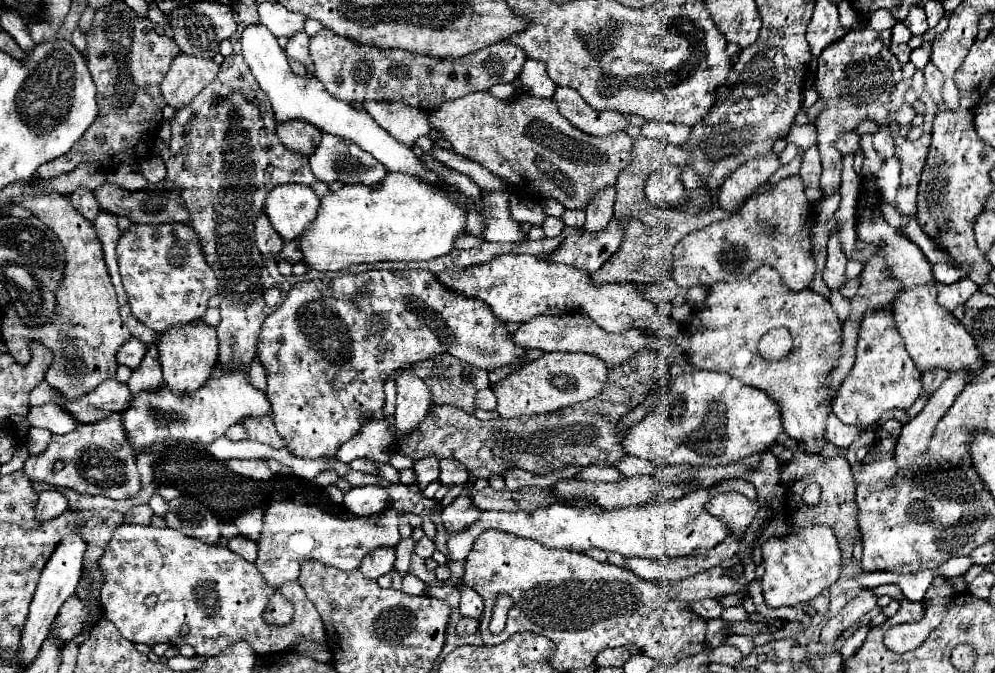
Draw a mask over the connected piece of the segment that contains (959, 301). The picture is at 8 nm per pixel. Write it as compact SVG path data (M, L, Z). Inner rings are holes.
M961 279L953 285L937 285L937 303L947 311L953 313L957 305L965 305L965 301L979 289L979 285L975 285L971 279Z

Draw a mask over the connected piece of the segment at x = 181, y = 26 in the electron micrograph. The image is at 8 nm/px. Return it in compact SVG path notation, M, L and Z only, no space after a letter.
M201 1L187 7L179 7L171 13L171 35L177 43L177 47L193 57L215 57L219 53L219 43L225 39L231 39L237 29L237 23L233 19L233 11L225 5Z

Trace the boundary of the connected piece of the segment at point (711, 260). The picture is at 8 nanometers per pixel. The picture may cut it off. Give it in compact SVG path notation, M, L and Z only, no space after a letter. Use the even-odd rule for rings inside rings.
M799 175L787 177L777 185L765 185L747 199L741 211L685 235L673 247L673 279L681 287L711 287L721 281L739 281L761 265L771 265L779 271L787 287L809 287L815 275L815 259L811 253L813 223L815 213L805 197ZM767 229L777 229L777 233L769 235L765 233Z

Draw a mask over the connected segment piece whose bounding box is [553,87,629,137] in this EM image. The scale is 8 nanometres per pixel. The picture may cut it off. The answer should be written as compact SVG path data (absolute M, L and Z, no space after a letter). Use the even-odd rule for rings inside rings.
M557 87L553 101L559 107L559 113L579 131L587 135L605 137L615 131L625 131L629 127L629 119L617 111L597 111L585 99L569 87Z

